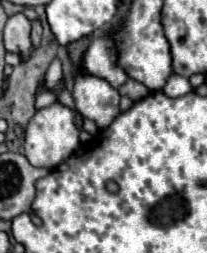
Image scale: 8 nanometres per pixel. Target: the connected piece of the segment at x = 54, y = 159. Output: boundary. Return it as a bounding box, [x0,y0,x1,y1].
[24,102,82,168]

